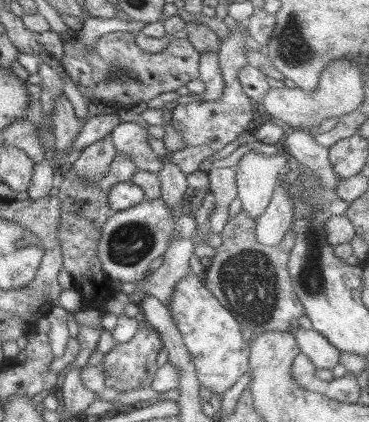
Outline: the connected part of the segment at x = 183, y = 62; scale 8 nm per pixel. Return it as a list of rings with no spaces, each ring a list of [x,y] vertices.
[[[111,32],[101,36],[93,45],[88,48],[82,44],[80,36],[73,42],[63,42],[63,57],[60,63],[65,70],[67,76],[76,83],[82,96],[86,99],[87,104],[104,105],[115,109],[116,114],[130,116],[130,108],[141,102],[148,103],[152,98],[163,94],[163,92],[176,91],[181,86],[185,86],[187,82],[199,78],[199,62],[200,53],[185,39],[177,39],[172,36],[168,46],[159,53],[150,54],[144,52],[135,45],[134,35],[125,32]]]

